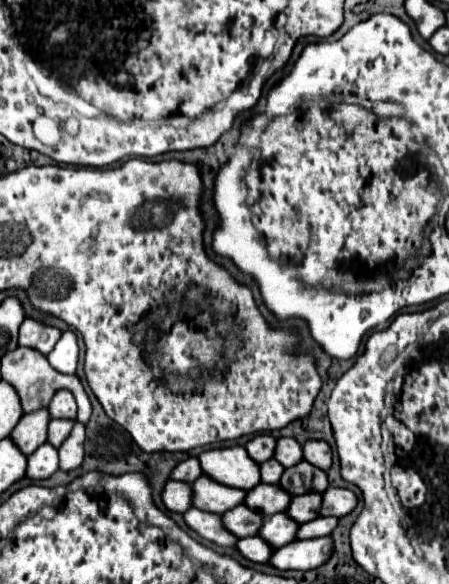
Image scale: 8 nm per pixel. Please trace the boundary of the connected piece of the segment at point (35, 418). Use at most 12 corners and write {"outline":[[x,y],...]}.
{"outline":[[48,408],[20,418],[10,438],[30,456],[46,442]]}

